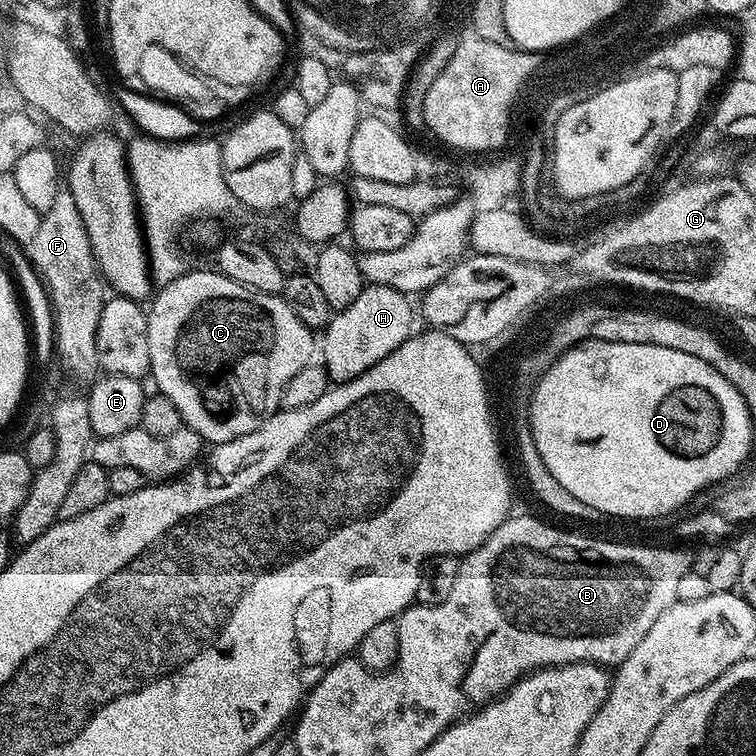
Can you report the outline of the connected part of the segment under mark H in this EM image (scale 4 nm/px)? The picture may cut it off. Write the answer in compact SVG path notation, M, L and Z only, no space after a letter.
M368 284L350 306L333 315L322 332L323 357L320 358L333 383L344 383L362 375L413 335L414 312L409 300L405 293L393 287Z

